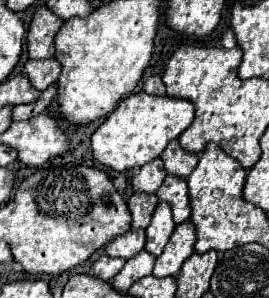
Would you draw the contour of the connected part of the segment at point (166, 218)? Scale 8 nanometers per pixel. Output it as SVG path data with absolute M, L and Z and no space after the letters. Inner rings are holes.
M161 201L153 213L153 219L147 227L147 245L145 249L153 255L161 255L163 247L169 243L169 237L175 229L175 221L171 221L171 205Z

